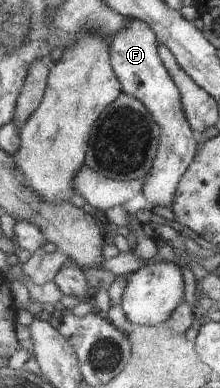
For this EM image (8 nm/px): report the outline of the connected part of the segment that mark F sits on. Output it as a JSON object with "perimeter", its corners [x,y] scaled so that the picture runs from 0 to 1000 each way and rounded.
{"perimeter":[[[600,49],[582,72],[532,85],[532,101],[514,101],[500,116],[514,180],[545,204],[559,240],[627,253],[664,281],[686,286],[686,302],[732,327],[732,356],[714,407],[695,433],[659,459],[650,500],[686,528],[750,528],[777,536],[786,513],[805,500],[805,477],[818,477],[823,456],[859,438],[859,425],[891,415],[895,348],[877,343],[855,304],[841,302],[827,247],[814,224],[759,188],[732,147],[714,134],[727,111],[705,80],[659,54]]]}

